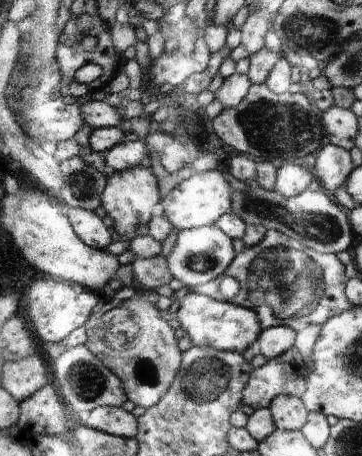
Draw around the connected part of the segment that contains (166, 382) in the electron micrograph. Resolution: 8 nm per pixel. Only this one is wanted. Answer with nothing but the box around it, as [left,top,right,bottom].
[88,298,184,408]

